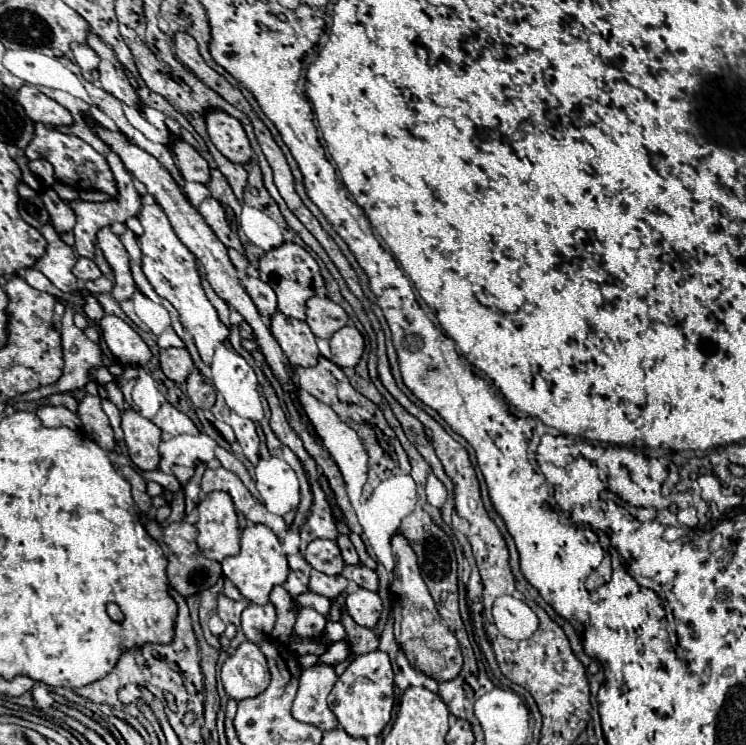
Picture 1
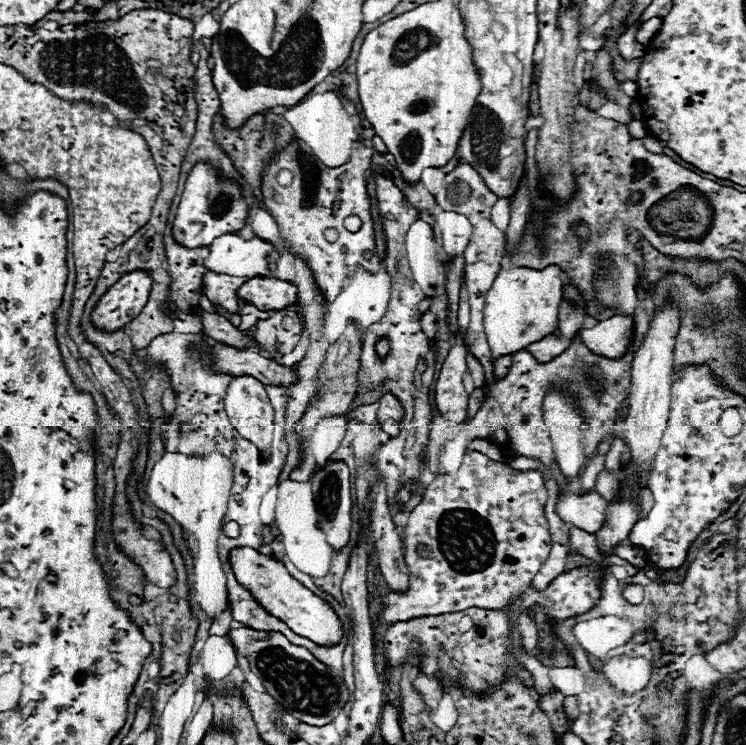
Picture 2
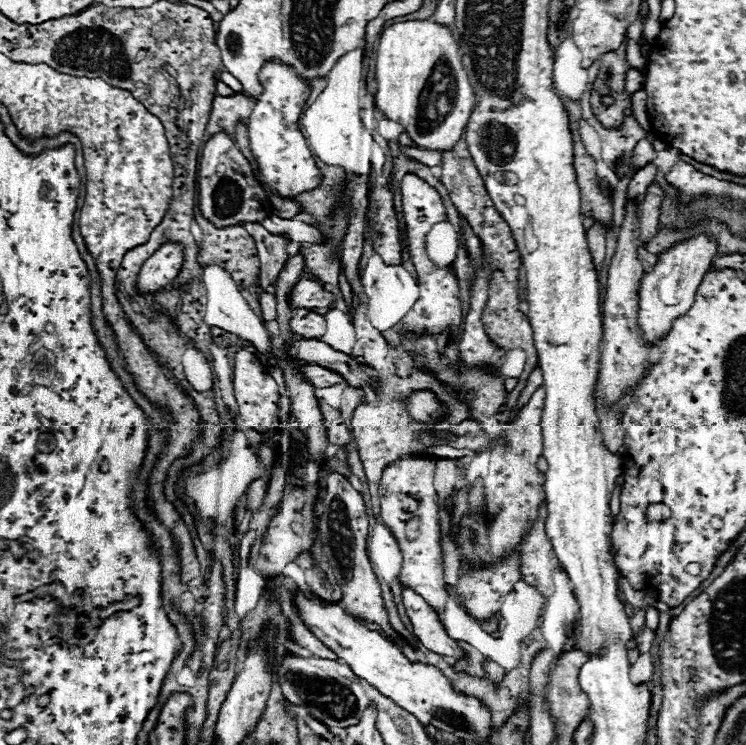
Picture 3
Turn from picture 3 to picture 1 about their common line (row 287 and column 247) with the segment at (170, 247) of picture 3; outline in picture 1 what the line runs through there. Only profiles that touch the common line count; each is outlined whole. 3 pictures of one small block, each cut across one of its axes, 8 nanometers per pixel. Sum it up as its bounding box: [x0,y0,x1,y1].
[206,112,252,166]

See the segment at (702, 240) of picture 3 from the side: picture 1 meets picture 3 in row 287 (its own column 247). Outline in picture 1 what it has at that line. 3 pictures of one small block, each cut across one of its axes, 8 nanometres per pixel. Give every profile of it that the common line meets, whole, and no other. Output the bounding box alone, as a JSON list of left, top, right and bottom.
[220,640,270,702]

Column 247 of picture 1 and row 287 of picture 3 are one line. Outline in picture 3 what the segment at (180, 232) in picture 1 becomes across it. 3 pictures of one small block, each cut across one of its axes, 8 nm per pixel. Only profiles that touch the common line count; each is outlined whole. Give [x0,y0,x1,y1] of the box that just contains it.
[288,278,332,314]

